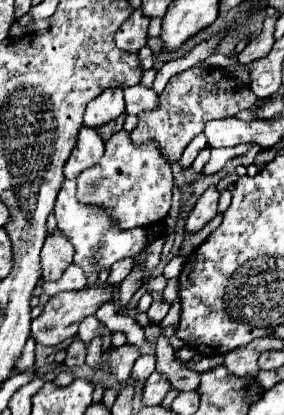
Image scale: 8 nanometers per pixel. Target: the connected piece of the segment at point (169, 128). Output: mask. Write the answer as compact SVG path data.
M192 66L170 78L160 94L158 108L138 114L138 126L130 132L130 138L134 142L156 140L168 160L180 160L188 142L202 132L208 120L236 116L240 110L256 106L256 102L258 98L250 92L250 88L236 88L236 80L228 72Z

